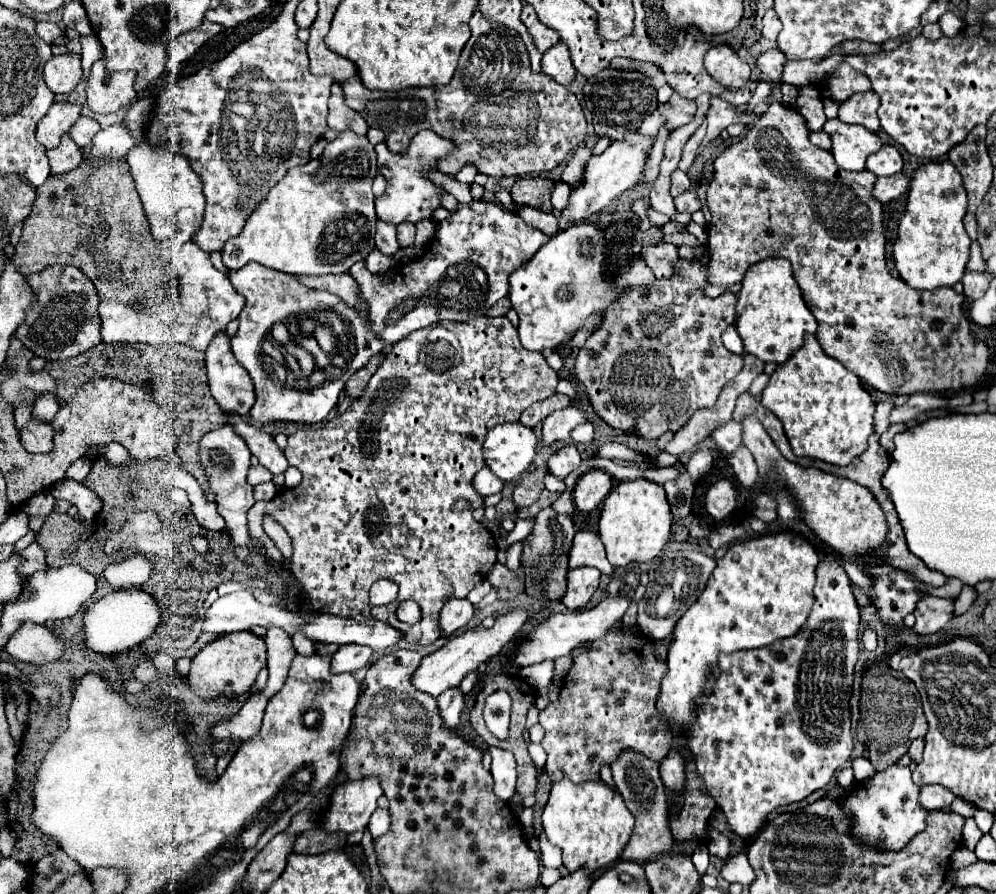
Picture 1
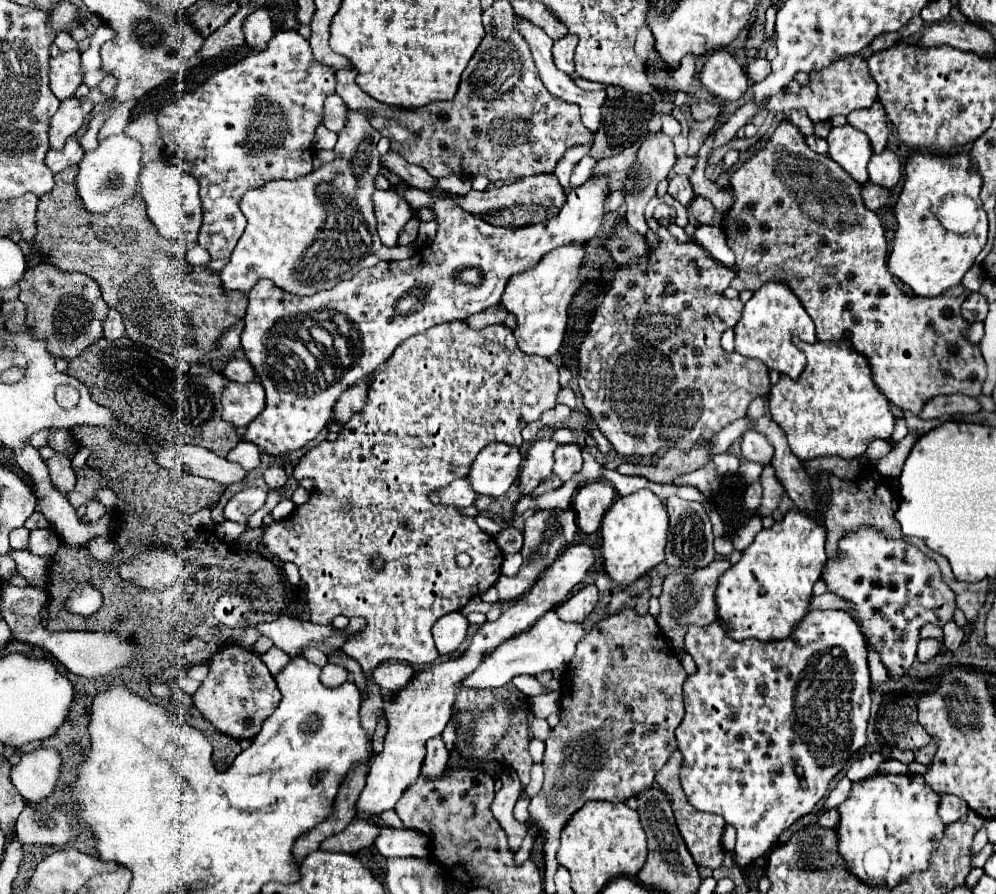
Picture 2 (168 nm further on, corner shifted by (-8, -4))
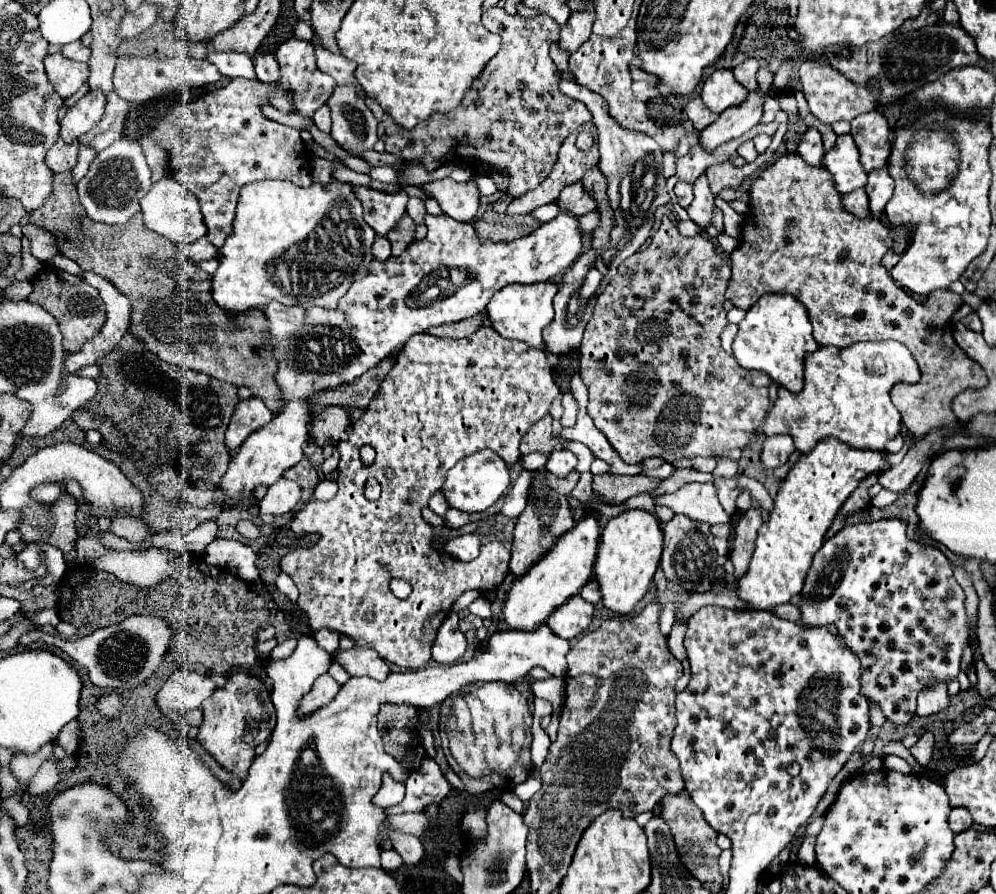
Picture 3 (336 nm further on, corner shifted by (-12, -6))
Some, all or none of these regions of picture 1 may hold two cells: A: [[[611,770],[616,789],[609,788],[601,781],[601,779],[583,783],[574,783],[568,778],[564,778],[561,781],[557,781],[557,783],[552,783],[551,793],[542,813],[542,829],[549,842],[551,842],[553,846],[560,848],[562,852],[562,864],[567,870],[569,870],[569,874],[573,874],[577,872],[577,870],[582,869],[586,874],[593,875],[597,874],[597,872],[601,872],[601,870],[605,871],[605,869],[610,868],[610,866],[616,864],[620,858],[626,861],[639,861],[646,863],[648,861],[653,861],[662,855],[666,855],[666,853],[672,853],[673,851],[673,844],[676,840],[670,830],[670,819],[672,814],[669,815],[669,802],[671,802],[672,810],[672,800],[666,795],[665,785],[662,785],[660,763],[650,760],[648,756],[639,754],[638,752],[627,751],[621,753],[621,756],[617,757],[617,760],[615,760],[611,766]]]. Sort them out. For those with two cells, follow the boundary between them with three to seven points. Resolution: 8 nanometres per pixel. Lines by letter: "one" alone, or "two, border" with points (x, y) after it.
A: two, border (616, 789), (634, 819), (633, 830), (622, 849), (621, 857)

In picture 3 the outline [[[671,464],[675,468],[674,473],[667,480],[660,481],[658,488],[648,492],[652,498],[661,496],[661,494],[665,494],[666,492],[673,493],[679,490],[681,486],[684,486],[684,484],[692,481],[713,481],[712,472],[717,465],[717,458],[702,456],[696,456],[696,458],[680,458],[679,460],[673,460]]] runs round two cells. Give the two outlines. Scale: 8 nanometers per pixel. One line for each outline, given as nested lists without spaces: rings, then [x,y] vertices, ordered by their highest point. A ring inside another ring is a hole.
[[[696,456],[696,458],[680,458],[679,460],[673,460],[671,464],[675,469],[686,468],[695,469],[697,472],[712,473],[717,465],[717,458],[702,456]]]
[[[678,468],[674,470],[670,478],[660,481],[659,487],[648,493],[651,494],[652,498],[655,498],[666,492],[673,493],[679,490],[681,486],[684,486],[684,484],[692,481],[710,482],[713,481],[713,475],[712,473],[697,472],[695,469]]]

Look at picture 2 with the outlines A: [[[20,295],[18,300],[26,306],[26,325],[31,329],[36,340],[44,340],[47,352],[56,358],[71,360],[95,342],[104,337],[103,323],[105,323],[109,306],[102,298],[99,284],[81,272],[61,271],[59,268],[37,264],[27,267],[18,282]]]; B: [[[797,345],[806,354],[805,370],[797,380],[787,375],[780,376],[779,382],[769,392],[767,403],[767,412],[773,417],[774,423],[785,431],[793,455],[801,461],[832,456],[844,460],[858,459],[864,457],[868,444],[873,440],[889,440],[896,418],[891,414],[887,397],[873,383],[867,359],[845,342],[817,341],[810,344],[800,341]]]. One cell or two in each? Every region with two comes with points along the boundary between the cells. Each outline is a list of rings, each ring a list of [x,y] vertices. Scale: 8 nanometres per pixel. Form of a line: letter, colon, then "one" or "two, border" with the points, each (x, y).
A: one
B: one

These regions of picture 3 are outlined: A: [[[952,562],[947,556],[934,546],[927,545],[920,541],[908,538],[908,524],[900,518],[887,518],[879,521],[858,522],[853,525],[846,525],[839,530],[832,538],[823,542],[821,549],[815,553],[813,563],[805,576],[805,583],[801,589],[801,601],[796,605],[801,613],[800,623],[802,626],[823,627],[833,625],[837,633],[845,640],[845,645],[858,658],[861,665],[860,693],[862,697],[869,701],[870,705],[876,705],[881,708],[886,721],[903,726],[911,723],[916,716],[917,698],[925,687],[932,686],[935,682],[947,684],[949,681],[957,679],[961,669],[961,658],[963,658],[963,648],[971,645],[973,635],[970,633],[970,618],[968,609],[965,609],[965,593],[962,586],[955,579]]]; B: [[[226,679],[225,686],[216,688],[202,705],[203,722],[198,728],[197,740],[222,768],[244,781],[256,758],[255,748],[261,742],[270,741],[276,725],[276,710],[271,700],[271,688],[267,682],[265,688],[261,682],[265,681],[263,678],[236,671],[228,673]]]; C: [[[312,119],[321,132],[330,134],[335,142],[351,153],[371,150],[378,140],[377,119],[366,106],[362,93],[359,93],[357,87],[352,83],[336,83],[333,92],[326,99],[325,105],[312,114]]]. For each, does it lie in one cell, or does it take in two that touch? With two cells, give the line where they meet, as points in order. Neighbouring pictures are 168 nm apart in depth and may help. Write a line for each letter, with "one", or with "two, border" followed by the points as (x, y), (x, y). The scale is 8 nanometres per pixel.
A: one
B: one
C: two, border (326, 104), (331, 120), (330, 133)

